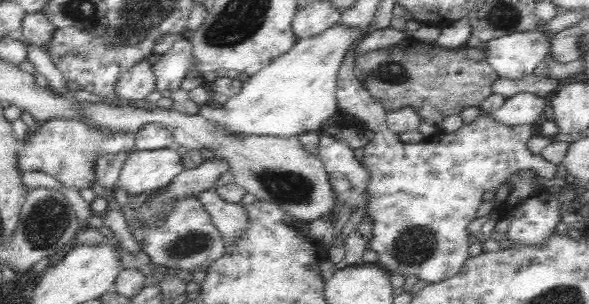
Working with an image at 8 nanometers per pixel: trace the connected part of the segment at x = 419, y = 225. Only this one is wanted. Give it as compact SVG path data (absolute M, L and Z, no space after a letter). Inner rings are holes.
M353 47L338 70L337 102L339 111L363 120L373 130L371 141L365 141L363 166L370 172L369 217L375 221L371 249L379 255L376 265L400 273L416 275L429 284L459 275L469 259L469 223L486 192L506 184L517 170L528 168L543 178L555 178L559 164L547 162L540 154L529 151L529 139L537 134L532 125L507 126L482 114L471 124L461 125L454 133L444 132L437 142L402 143L386 123L388 113L373 98L353 73Z

